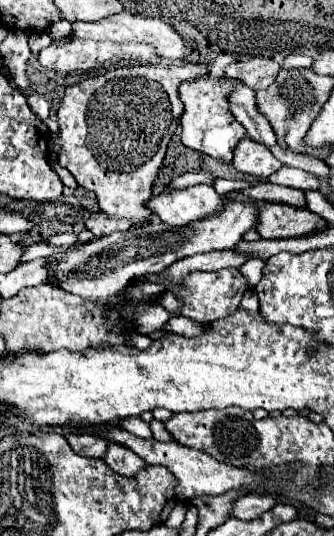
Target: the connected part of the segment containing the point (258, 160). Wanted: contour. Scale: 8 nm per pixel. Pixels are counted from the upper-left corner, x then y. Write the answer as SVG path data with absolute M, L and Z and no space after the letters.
M244 137L238 147L234 149L234 167L240 173L268 179L274 171L282 167L282 163L260 143L252 141L250 137Z

